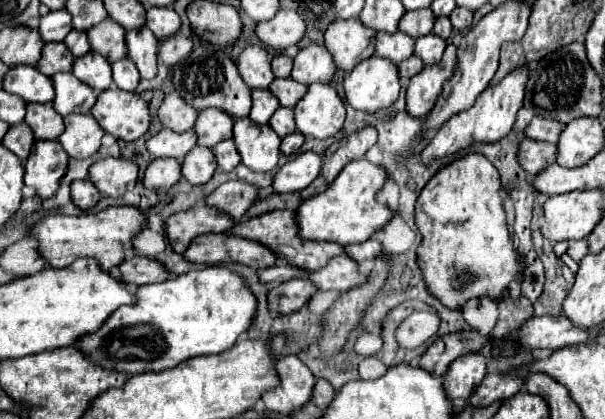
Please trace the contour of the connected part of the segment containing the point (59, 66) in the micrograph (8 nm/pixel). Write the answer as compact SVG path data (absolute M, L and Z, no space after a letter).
M52 42L42 48L42 58L38 62L38 70L46 76L58 74L58 72L70 72L72 70L74 56L66 48L64 42Z

